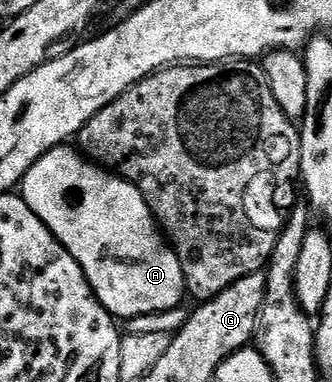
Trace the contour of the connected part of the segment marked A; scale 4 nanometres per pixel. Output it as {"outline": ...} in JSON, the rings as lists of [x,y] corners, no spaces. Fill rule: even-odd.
{"outline":[[[68,144],[55,146],[29,168],[22,183],[25,204],[48,225],[48,231],[68,249],[70,256],[78,260],[96,299],[109,314],[127,320],[150,312],[166,312],[181,305],[186,291],[180,261],[157,226],[156,217],[150,212],[140,189],[89,160],[79,149],[71,150],[70,147]]]}

